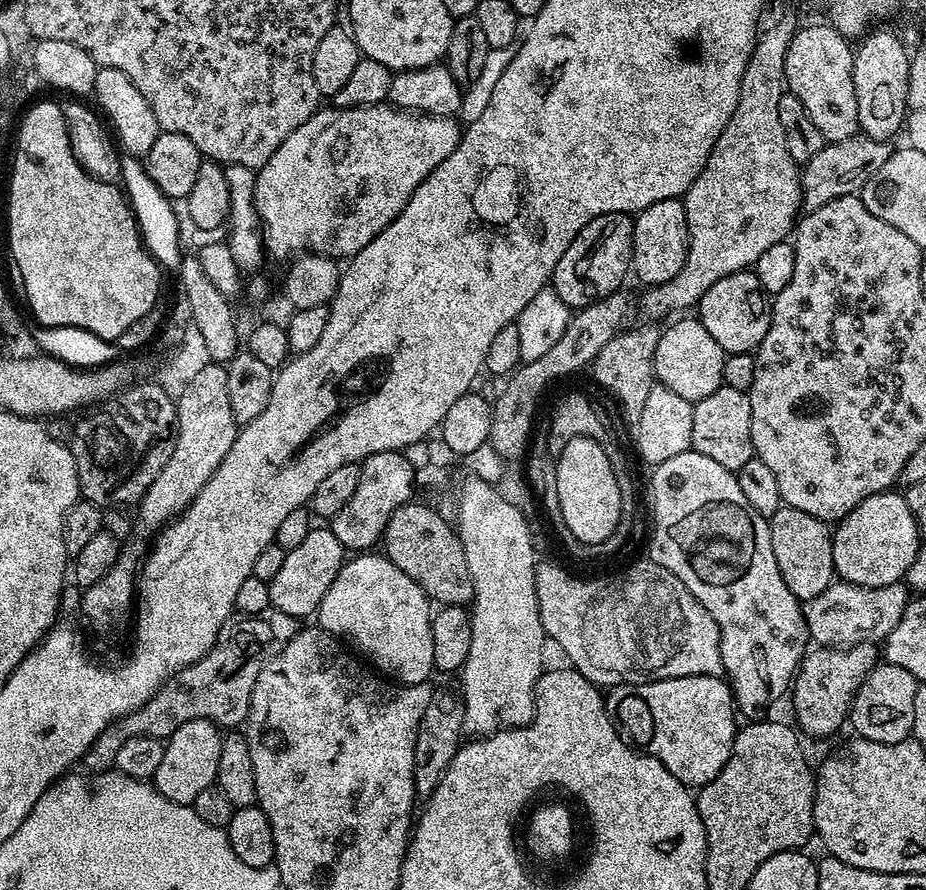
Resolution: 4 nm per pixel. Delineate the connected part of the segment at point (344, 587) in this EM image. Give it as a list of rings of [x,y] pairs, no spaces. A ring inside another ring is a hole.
[[[356,554],[345,559],[338,570],[338,578],[330,582],[330,590],[326,590],[326,598],[322,598],[320,603],[319,627],[337,638],[349,636],[377,664],[375,667],[393,681],[401,684],[423,684],[429,679],[428,675],[433,675],[436,666],[432,637],[433,605],[418,586],[418,582],[414,582],[414,578],[398,570],[398,566],[394,566],[394,562],[390,562],[387,556],[372,555],[376,554]]]

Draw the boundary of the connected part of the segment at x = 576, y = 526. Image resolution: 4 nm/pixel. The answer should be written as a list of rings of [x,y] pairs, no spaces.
[[[574,438],[566,442],[556,457],[556,473],[558,502],[562,506],[562,518],[566,518],[570,534],[574,534],[574,538],[583,544],[607,545],[620,525],[622,494],[606,450],[602,450],[602,446],[590,438]]]

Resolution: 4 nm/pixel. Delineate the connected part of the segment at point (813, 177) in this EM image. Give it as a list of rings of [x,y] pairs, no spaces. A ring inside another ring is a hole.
[[[857,134],[849,139],[827,143],[823,150],[803,167],[801,173],[801,197],[803,207],[807,211],[820,209],[834,198],[855,195],[859,193],[866,181],[881,168],[891,156],[889,143],[870,139],[863,134]]]

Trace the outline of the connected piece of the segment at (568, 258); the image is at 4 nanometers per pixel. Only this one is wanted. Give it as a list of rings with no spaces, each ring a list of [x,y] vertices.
[[[611,212],[594,218],[566,246],[550,281],[553,292],[562,298],[569,310],[579,310],[621,291],[623,282],[630,276],[632,266],[633,217],[627,212]]]

